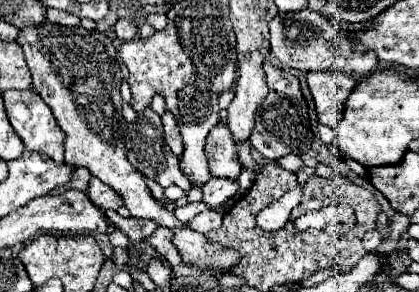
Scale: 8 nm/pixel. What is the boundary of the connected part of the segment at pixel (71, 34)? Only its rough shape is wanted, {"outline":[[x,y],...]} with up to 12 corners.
{"outline":[[51,22],[17,42],[35,92],[87,168],[131,216],[173,232],[207,276],[237,250],[209,242],[151,196],[125,158],[113,40]]}

